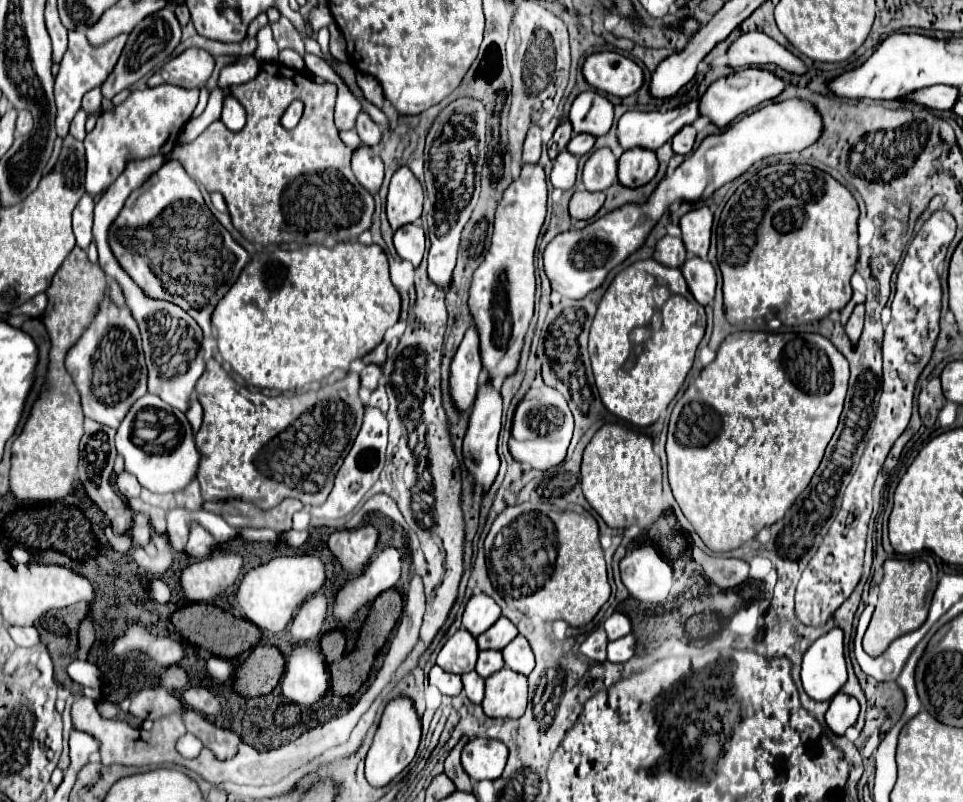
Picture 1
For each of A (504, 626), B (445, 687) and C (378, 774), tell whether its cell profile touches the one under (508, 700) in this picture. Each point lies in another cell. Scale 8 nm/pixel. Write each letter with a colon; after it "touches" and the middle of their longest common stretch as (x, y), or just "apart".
A: apart
B: apart
C: apart

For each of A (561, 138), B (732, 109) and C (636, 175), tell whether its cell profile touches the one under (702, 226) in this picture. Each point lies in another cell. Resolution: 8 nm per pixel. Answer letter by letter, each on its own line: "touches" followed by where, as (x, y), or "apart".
A: apart
B: apart
C: apart

